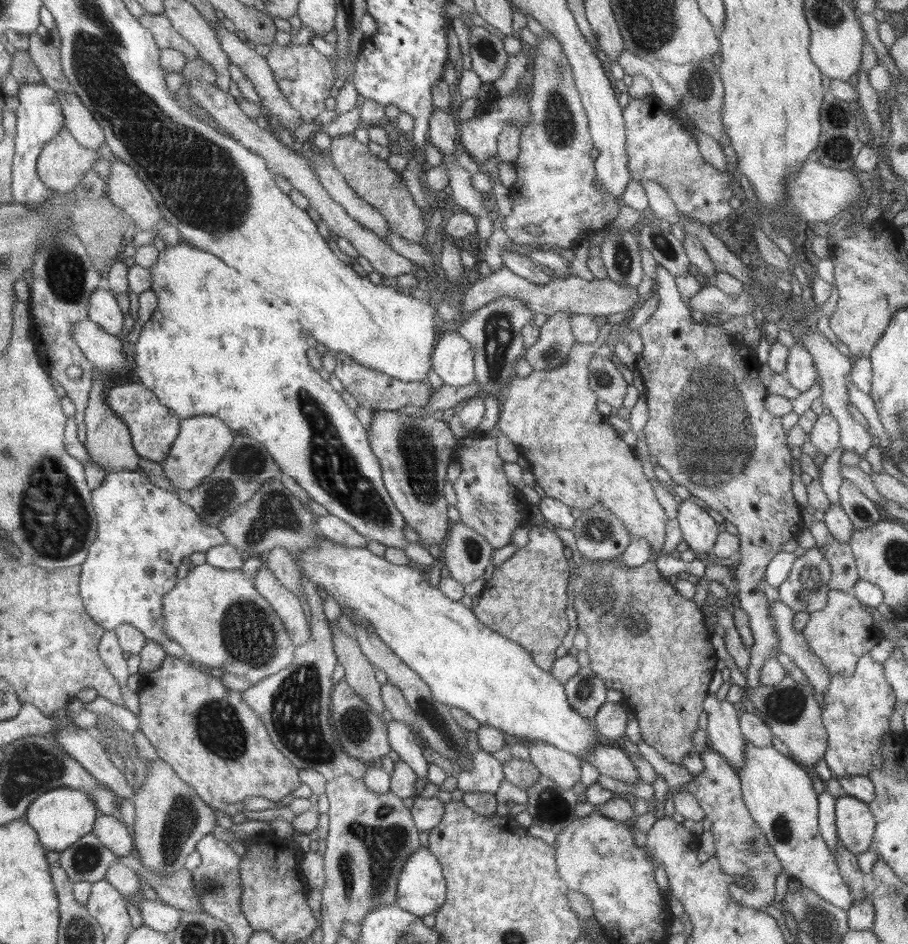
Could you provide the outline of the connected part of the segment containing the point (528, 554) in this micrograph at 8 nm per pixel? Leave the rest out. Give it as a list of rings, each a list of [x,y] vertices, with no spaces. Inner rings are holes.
[[[539,525],[530,528],[528,534],[529,541],[526,546],[516,550],[509,560],[497,566],[492,577],[485,581],[478,605],[472,607],[472,612],[482,624],[508,640],[517,642],[542,670],[550,672],[556,660],[556,650],[562,645],[569,628],[565,610],[570,603],[568,585],[571,569],[564,555],[565,545],[555,531]]]

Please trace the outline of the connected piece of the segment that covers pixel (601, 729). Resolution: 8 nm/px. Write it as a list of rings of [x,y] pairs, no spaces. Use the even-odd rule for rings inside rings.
[[[604,702],[595,714],[594,727],[604,740],[621,740],[626,732],[626,711],[624,703]]]

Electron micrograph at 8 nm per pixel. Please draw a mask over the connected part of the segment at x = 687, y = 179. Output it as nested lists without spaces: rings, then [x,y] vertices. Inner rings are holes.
[[[651,93],[644,98],[632,98],[623,109],[623,117],[631,180],[657,182],[665,188],[681,214],[700,221],[708,228],[732,214],[732,207],[728,204],[733,196],[729,176],[704,161],[696,138],[689,131],[692,124],[676,108]]]

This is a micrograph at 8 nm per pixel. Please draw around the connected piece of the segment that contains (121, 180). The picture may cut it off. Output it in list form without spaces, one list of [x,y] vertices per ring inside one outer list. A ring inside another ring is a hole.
[[[116,157],[111,161],[110,178],[106,183],[106,196],[112,204],[125,210],[140,231],[160,228],[158,223],[163,217],[157,202],[133,168]]]

